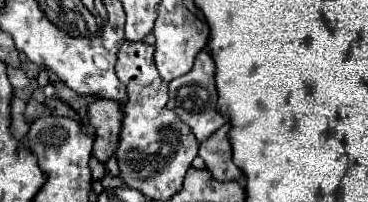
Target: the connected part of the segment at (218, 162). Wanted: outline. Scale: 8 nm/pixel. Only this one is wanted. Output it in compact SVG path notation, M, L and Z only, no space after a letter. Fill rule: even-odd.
M230 125L220 127L216 133L212 133L200 145L200 157L204 159L208 171L220 181L230 181L230 179L242 177L242 171L232 161L232 147L228 141L228 129L230 129Z

